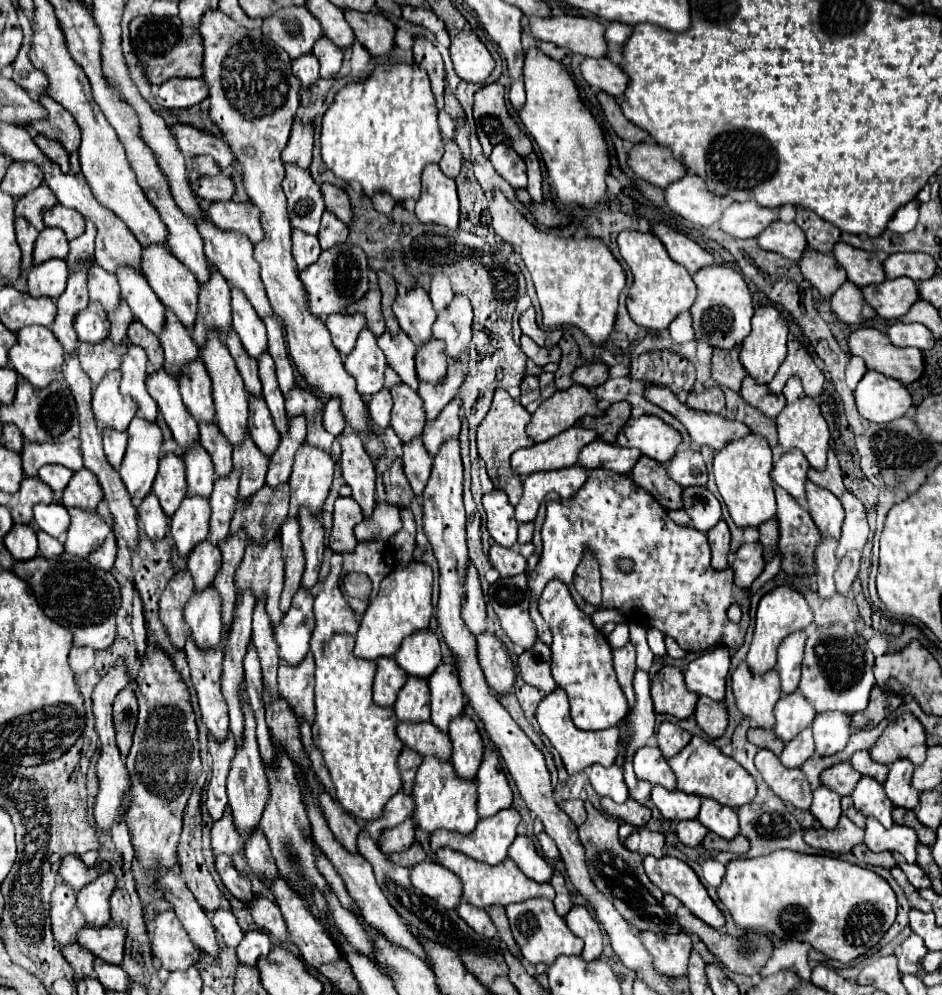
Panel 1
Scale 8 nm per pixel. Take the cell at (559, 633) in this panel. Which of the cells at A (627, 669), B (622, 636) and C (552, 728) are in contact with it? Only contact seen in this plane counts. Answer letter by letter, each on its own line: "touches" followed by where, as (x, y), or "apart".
A: touches (618, 681)
B: touches (609, 643)
C: touches (573, 721)

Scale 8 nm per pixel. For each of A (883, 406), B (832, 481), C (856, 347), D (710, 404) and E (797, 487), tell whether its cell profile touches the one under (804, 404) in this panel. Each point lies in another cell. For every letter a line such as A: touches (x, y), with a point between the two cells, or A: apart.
A: apart
B: touches (819, 470)
C: apart
D: apart
E: touches (802, 452)

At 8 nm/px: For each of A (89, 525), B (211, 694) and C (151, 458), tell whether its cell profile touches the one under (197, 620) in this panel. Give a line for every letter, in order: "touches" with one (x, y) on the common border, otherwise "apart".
A: apart
B: touches (202, 649)
C: apart

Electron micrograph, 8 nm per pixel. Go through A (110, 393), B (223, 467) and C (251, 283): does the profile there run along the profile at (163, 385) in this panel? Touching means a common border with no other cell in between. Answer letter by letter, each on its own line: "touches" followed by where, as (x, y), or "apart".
A: apart
B: touches (198, 434)
C: apart

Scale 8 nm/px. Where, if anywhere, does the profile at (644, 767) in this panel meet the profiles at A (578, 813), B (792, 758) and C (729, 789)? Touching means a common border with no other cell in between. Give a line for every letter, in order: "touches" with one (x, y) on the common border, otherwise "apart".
A: apart
B: apart
C: touches (673, 772)

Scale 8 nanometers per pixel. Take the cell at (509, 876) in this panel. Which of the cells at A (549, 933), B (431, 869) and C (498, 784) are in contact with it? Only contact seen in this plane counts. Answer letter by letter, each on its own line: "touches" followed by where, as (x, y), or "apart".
A: touches (530, 899)
B: touches (453, 873)
C: apart

